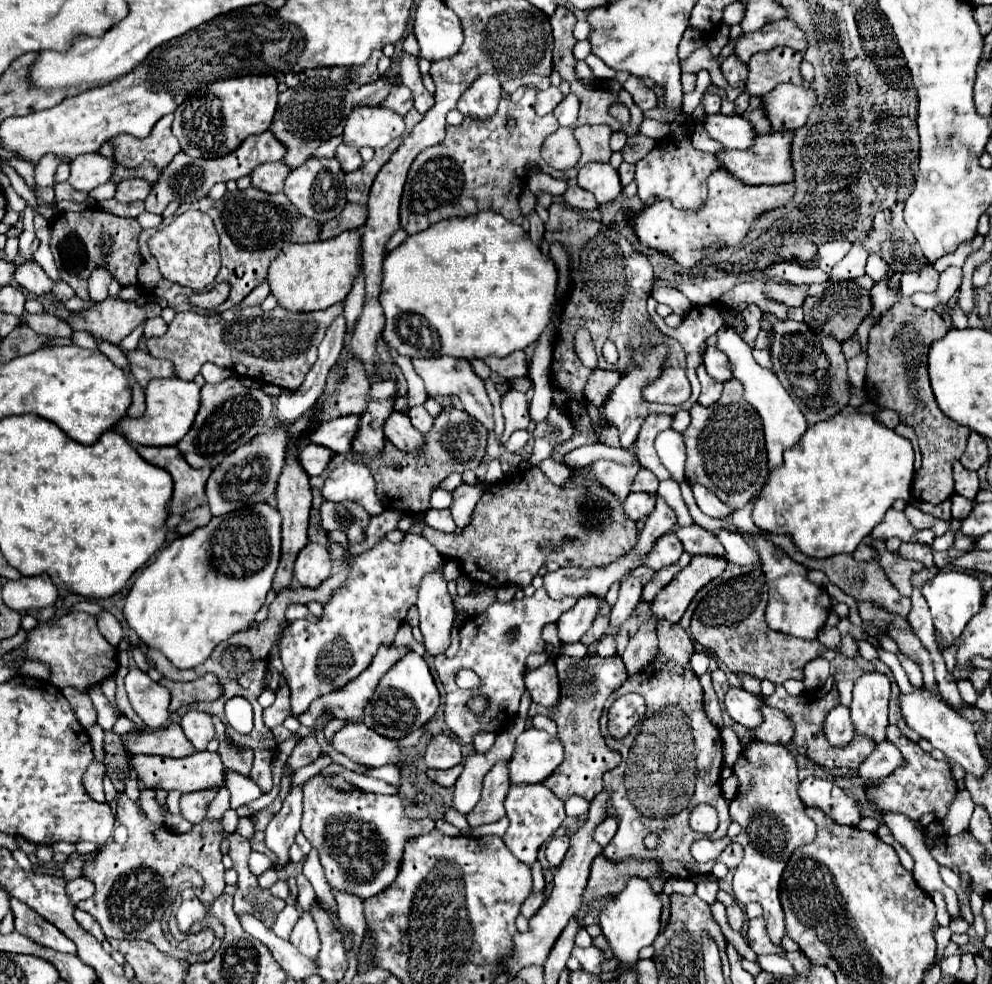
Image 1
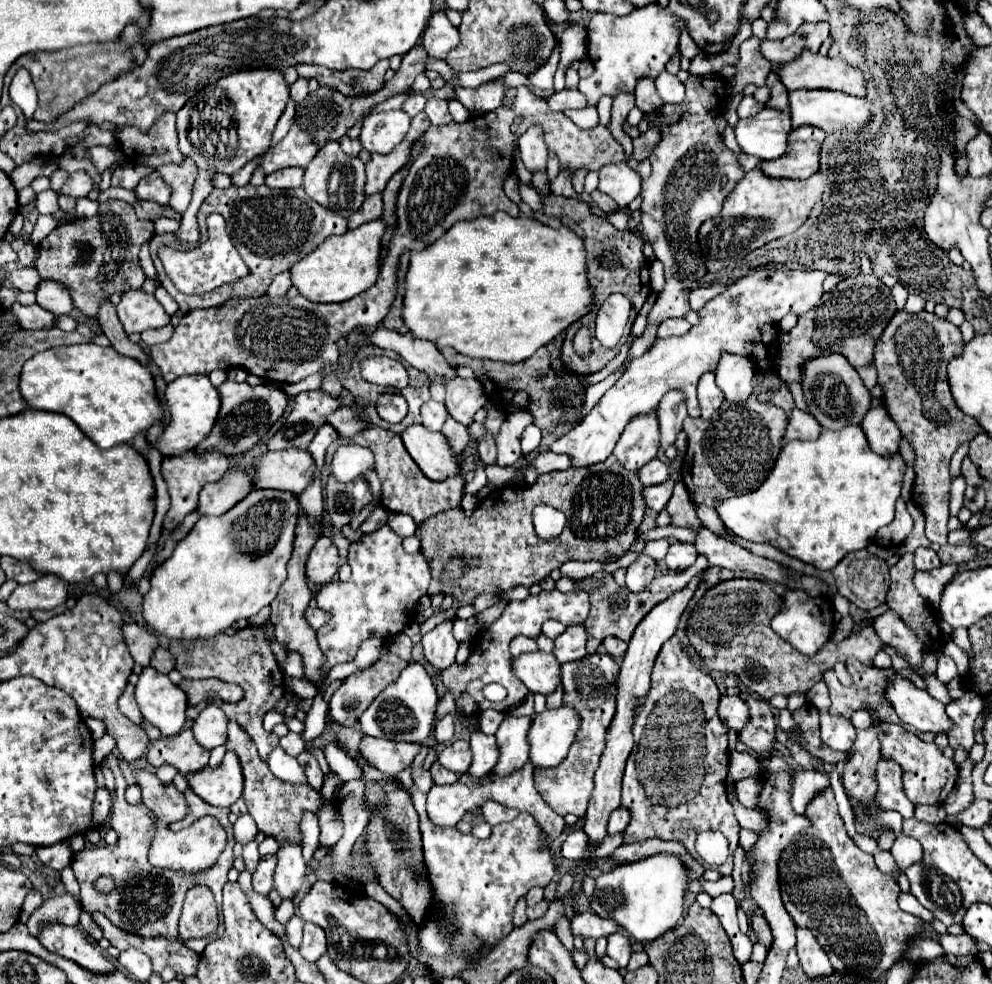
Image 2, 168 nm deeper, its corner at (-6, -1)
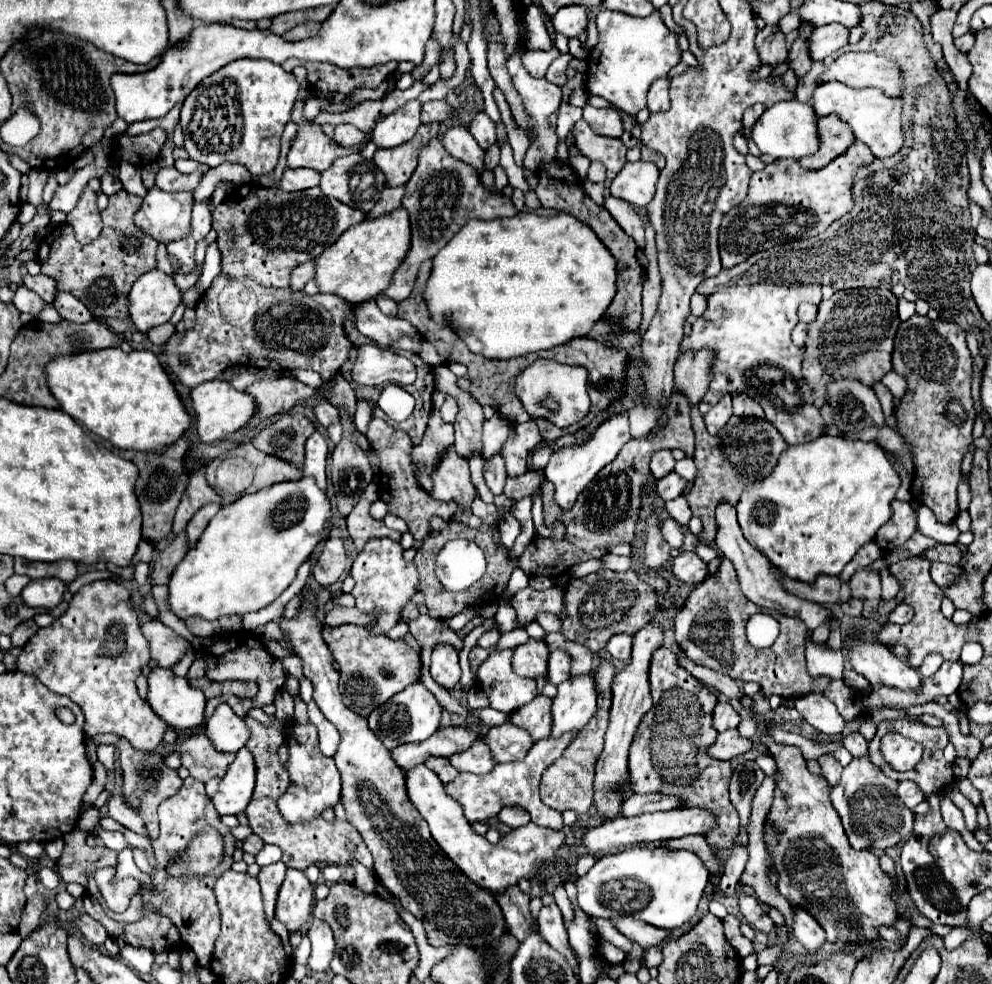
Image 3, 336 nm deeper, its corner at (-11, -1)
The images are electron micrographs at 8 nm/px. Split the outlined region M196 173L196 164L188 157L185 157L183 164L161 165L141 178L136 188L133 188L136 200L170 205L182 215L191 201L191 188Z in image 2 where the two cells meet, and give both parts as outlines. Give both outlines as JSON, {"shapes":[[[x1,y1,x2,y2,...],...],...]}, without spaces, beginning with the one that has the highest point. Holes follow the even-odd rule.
{"shapes":[[[185,157,183,164,168,163,156,168,155,171,171,188,168,205,179,214,184,214,191,201,191,188,197,173,195,162]],[[156,171,141,178,133,190,137,201,151,201,162,205,168,205,170,201,171,188]]]}

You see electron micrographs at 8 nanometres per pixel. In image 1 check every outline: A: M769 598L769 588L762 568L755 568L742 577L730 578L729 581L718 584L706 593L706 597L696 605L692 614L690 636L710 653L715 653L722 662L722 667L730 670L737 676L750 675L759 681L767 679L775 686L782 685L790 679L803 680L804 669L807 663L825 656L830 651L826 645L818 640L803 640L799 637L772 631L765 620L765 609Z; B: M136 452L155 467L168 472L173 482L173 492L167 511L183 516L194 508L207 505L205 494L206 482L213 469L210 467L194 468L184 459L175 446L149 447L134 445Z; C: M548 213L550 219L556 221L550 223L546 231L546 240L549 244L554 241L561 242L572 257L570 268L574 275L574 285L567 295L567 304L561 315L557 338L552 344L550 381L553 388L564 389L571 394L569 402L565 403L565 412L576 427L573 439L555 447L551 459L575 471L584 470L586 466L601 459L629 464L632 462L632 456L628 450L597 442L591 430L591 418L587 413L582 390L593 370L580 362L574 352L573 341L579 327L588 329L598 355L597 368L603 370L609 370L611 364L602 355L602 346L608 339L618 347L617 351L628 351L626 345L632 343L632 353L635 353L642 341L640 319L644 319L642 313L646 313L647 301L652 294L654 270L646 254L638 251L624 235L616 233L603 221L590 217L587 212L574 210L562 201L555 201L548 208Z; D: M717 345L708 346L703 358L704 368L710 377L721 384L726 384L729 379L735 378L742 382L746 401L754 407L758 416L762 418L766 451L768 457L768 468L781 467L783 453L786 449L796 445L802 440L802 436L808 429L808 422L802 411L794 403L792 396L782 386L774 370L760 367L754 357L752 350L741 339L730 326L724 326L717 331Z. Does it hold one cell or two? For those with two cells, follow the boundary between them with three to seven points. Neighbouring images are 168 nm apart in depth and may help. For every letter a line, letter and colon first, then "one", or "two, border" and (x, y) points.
A: one
B: one
C: two, border (596, 442), (573, 448), (562, 458), (563, 462)
D: two, border (716, 346), (729, 360), (733, 377)

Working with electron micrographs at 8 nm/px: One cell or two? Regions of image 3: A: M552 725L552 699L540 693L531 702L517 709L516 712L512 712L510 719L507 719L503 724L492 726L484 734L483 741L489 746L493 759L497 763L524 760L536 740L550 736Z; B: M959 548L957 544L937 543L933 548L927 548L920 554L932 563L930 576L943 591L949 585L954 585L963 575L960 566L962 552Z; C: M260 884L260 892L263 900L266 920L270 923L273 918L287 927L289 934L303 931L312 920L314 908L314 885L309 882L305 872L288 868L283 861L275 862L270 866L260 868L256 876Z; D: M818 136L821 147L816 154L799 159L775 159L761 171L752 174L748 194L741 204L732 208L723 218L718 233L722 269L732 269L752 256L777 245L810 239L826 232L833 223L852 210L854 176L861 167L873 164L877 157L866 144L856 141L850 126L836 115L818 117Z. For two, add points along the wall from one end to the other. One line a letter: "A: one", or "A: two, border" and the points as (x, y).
A: two, border (510, 719), (513, 724), (522, 727), (534, 741)
B: two, border (932, 563), (937, 561), (959, 563)
C: two, border (288, 868), (278, 889), (273, 911), (274, 917)
D: two, border (856, 141), (842, 154), (818, 169), (807, 169), (797, 161)

